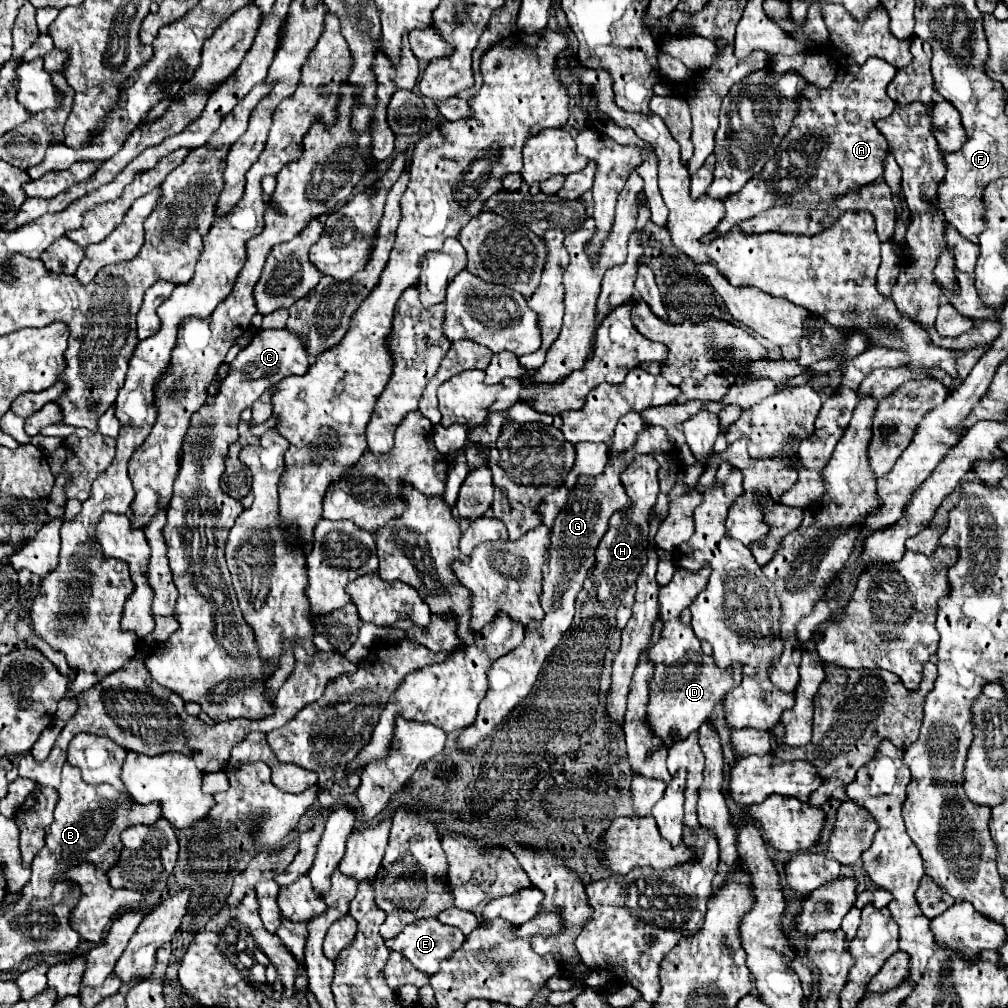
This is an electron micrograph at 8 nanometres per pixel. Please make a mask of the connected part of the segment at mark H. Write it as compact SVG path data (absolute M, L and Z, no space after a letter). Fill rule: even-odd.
M638 456L628 464L624 474L620 474L624 490L628 490L630 506L624 512L614 512L610 518L608 532L600 540L596 550L596 568L592 572L592 582L598 590L598 598L608 608L632 608L634 592L636 592L636 578L642 566L646 564L648 552L648 516L654 508L658 498L658 464L652 456Z

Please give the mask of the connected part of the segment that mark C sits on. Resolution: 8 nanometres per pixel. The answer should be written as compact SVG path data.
M260 330L252 342L238 352L234 362L228 368L228 376L222 382L220 396L216 396L214 406L202 406L194 416L184 438L184 456L180 462L180 472L174 482L174 496L168 506L168 522L164 526L164 540L168 546L168 560L172 570L172 580L178 588L178 600L174 608L174 618L180 628L164 642L156 644L148 656L144 658L146 668L152 678L182 696L186 702L196 702L202 710L216 722L226 722L234 718L260 720L274 714L274 706L266 694L264 666L260 664L260 656L256 656L256 638L252 636L252 628L248 628L236 600L236 592L232 588L230 572L224 560L224 544L230 528L242 512L238 500L226 496L220 488L220 476L224 472L224 456L228 454L228 446L238 440L238 424L240 412L252 406L272 384L278 384L286 376L308 372L308 352L300 338L288 330Z

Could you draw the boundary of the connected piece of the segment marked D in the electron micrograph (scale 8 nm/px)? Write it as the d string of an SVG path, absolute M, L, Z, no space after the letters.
M676 568L674 578L668 586L660 588L660 612L664 616L664 630L656 646L648 650L654 662L654 678L650 680L650 702L648 702L648 722L652 730L670 744L670 732L674 730L680 738L686 738L690 732L698 730L714 710L714 706L740 684L740 664L722 670L716 666L712 656L706 656L700 648L700 640L692 632L692 626L682 622L682 612L692 604L700 590L708 584L710 570L702 568L698 574L692 574L684 568Z

